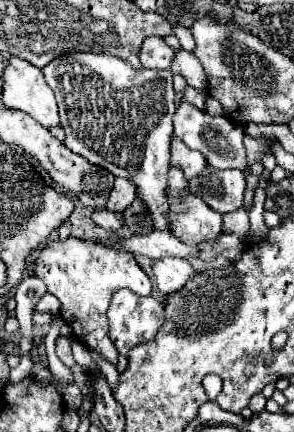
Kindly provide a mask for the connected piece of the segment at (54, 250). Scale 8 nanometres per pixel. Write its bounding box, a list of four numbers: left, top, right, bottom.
[32,237,152,365]

